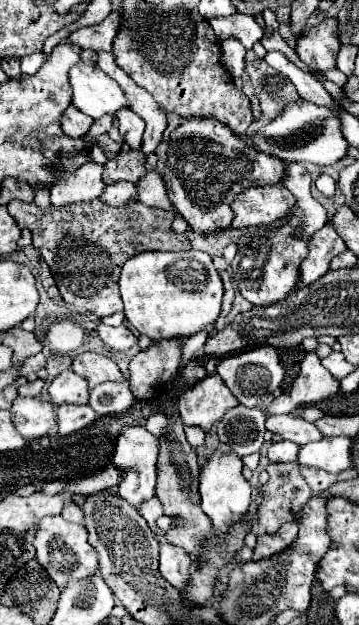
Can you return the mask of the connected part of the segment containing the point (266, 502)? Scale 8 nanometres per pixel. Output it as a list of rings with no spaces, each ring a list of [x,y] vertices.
[[[269,463],[269,483],[261,485],[259,525],[265,533],[275,533],[283,523],[297,521],[311,489],[299,473],[299,463]]]

